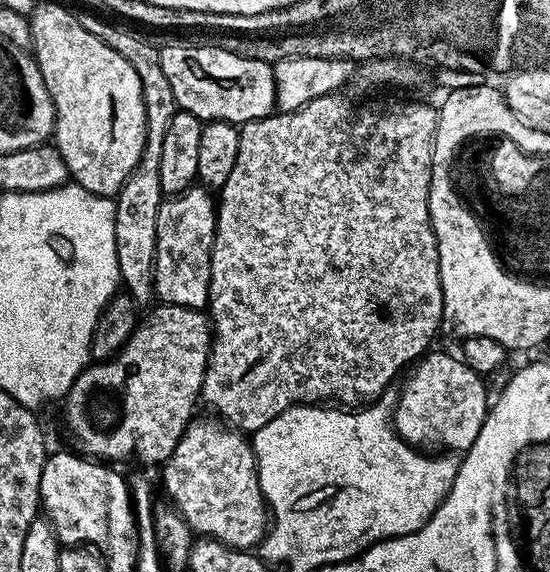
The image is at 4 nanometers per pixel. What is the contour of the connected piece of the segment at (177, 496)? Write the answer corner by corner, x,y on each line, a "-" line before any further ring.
212,420
214,421
189,421
182,439
178,439
178,447
174,447
174,455
170,455
170,459
163,462
164,489
168,492
166,497
180,512
182,519
186,519
193,534
212,537
231,549
248,551
259,546
270,528
270,510
256,474
256,457
252,454
251,440
243,432
219,420

